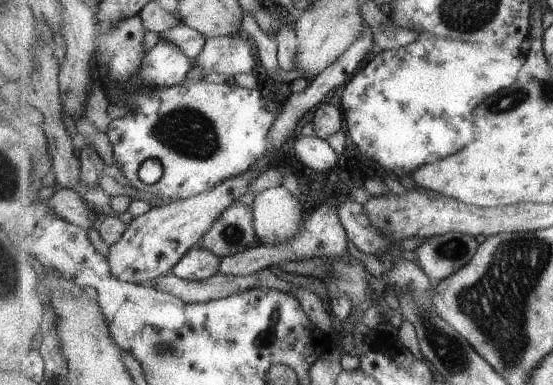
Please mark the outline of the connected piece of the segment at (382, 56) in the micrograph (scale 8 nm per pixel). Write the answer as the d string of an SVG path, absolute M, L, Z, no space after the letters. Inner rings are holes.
M420 33L420 37L411 44L398 49L389 49L388 51L381 51L376 54L363 69L356 75L353 75L349 82L342 90L342 110L346 116L346 126L349 136L353 143L356 144L362 156L370 159L372 162L377 162L386 170L390 170L395 174L410 174L416 169L424 167L426 164L434 163L435 161L443 160L457 151L461 150L463 146L471 144L473 140L473 130L475 130L475 106L479 106L485 98L494 95L500 90L510 87L521 74L522 68L525 66L527 54L521 54L520 51L513 50L505 45L493 44L487 45L485 43L470 43L465 41L458 41L455 39L448 39L447 37L440 37L431 33Z

